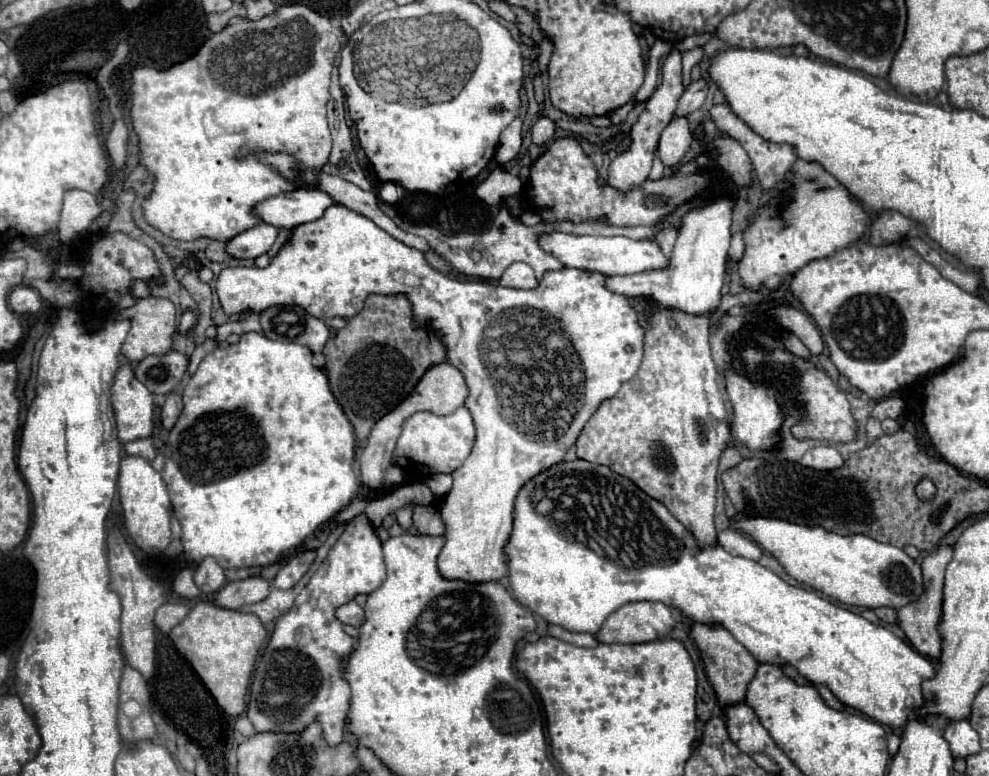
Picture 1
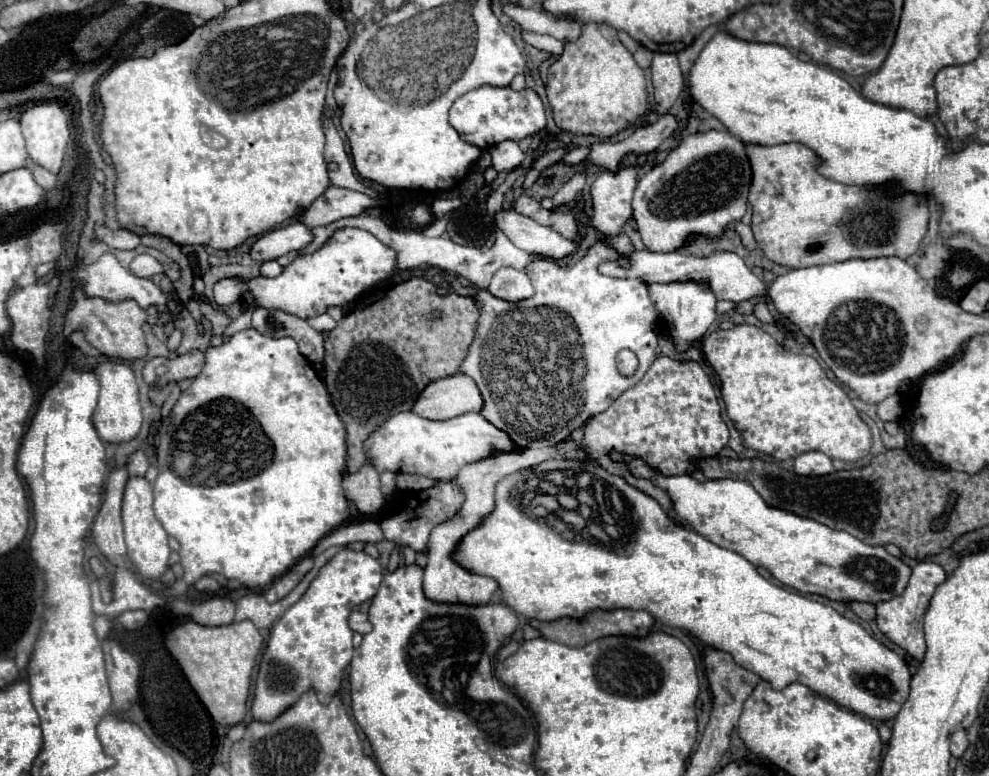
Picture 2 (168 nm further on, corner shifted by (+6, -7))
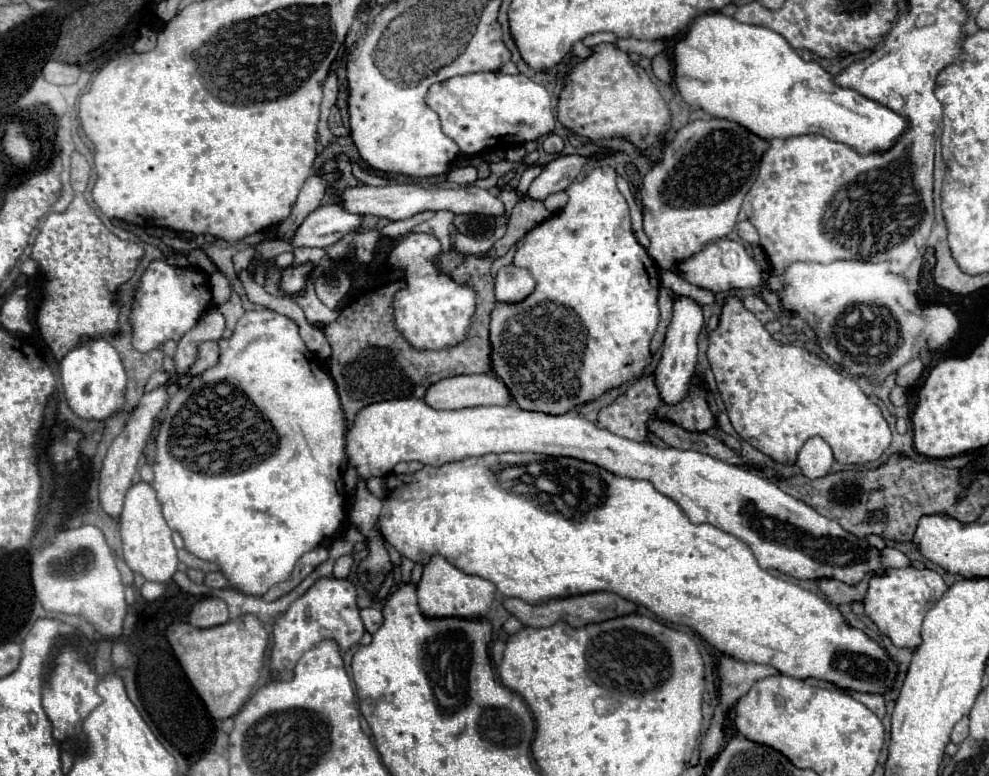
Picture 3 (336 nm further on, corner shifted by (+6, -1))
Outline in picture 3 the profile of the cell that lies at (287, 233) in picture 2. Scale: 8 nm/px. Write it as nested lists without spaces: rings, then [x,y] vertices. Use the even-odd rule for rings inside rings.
[[[340,205],[318,207],[304,219],[304,223],[296,229],[296,235],[288,239],[292,247],[328,247],[336,243],[344,233],[360,227],[362,215],[346,213]]]

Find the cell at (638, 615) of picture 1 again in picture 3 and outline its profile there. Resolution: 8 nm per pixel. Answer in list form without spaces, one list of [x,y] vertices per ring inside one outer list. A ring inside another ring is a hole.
[[[606,591],[590,593],[590,595],[578,595],[578,597],[566,597],[566,599],[552,599],[552,601],[542,603],[542,605],[530,605],[522,599],[506,599],[504,607],[512,615],[516,615],[520,619],[520,623],[526,625],[526,627],[550,627],[550,625],[560,623],[560,621],[568,623],[570,627],[586,627],[588,623],[602,623],[604,619],[616,619],[620,615],[632,615],[632,613],[638,611],[636,603],[622,599],[616,593],[606,593]]]

